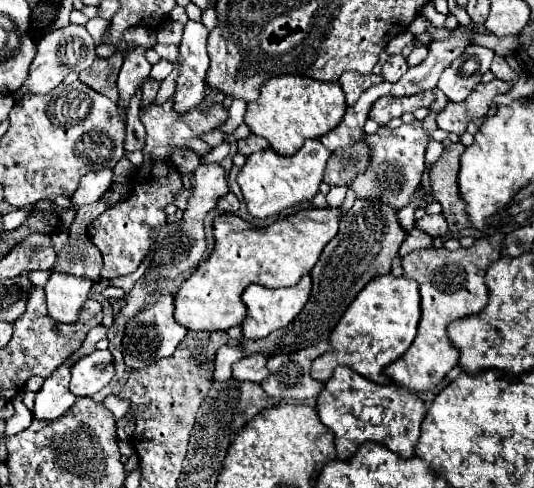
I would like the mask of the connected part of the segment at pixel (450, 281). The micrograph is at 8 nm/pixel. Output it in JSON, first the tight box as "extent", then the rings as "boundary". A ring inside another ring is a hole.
{"extent":[385,235,505,391],"boundary":[[[493,235],[491,239],[477,239],[473,247],[469,249],[457,249],[457,251],[447,251],[445,247],[429,247],[429,249],[419,249],[419,251],[413,251],[409,255],[403,257],[403,275],[407,279],[413,279],[419,283],[419,293],[421,293],[421,321],[419,321],[419,331],[417,331],[417,337],[415,341],[411,343],[411,347],[405,351],[405,355],[401,359],[397,359],[395,363],[391,363],[387,369],[385,369],[385,375],[393,379],[393,383],[399,383],[411,391],[429,391],[433,389],[435,385],[439,385],[445,377],[445,373],[449,369],[453,369],[457,365],[457,359],[459,359],[459,351],[449,343],[447,339],[447,325],[453,321],[453,319],[459,319],[459,317],[467,317],[467,315],[475,315],[479,313],[487,301],[489,301],[489,289],[483,281],[483,275],[485,275],[485,269],[503,257],[501,249],[503,249],[503,241],[505,241],[505,235]]]}

